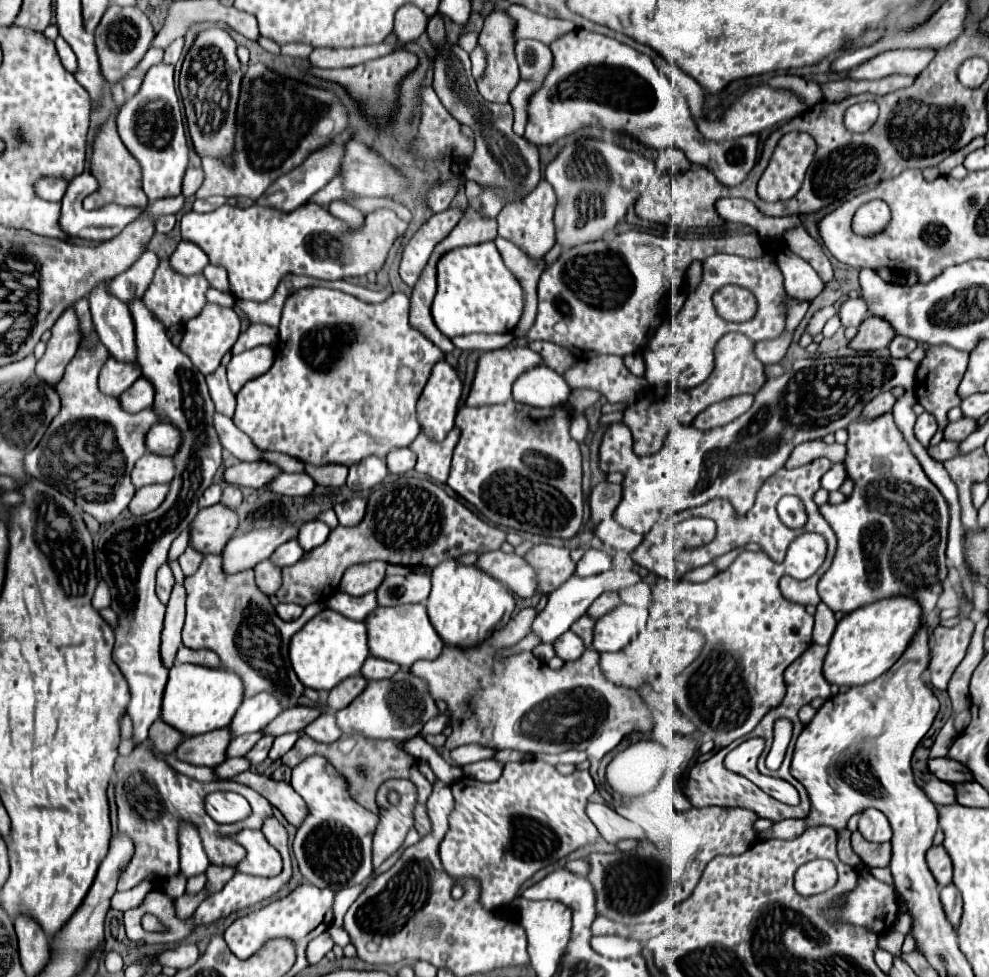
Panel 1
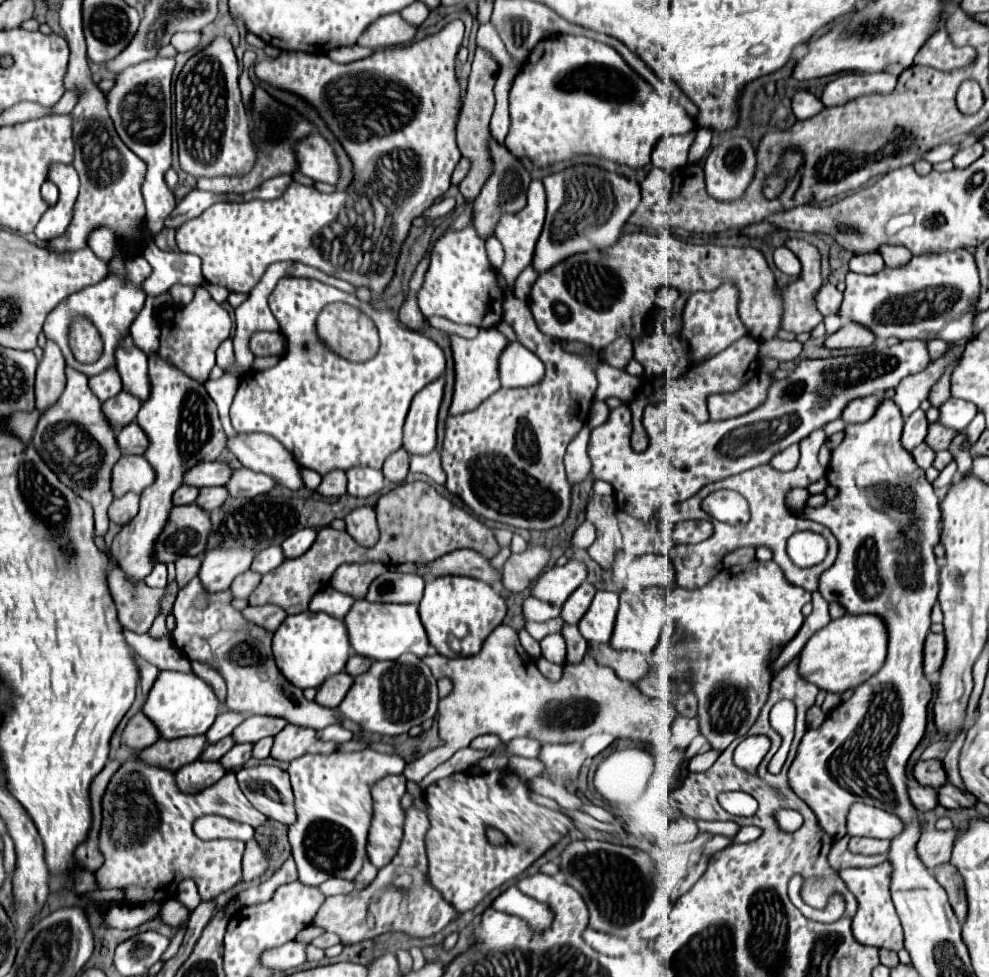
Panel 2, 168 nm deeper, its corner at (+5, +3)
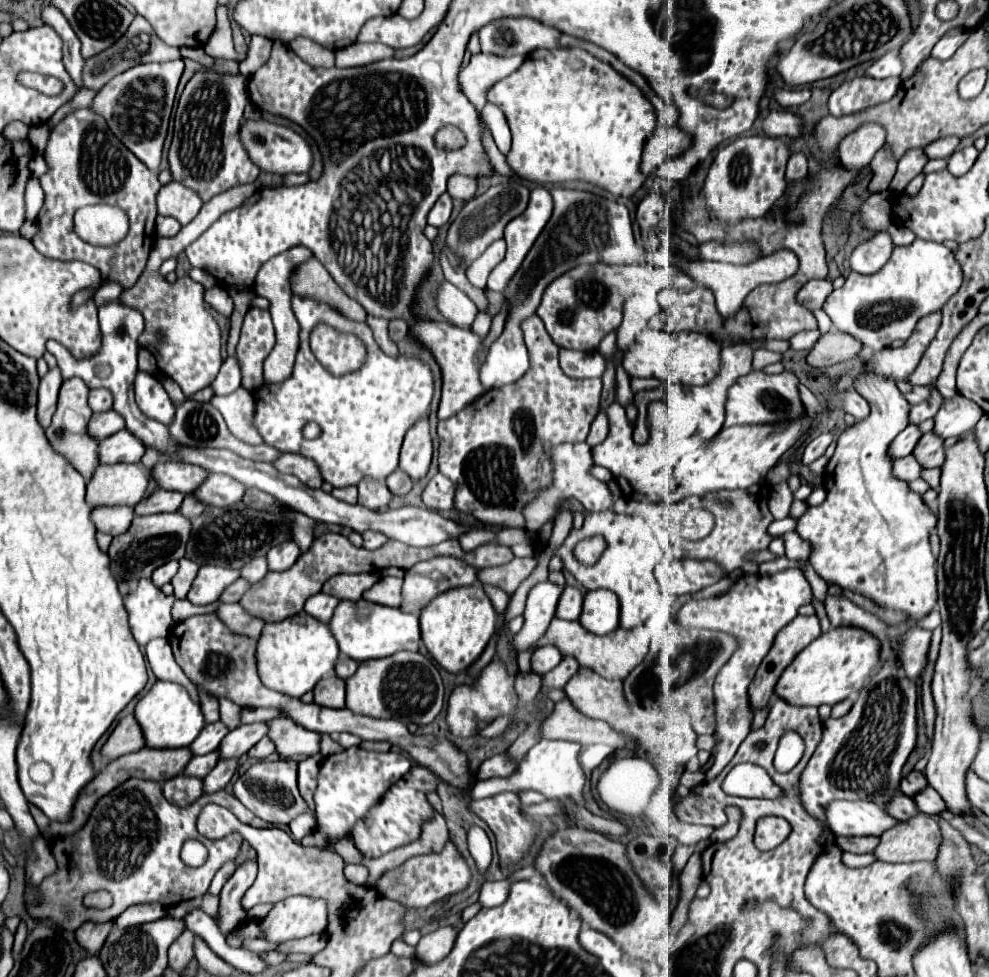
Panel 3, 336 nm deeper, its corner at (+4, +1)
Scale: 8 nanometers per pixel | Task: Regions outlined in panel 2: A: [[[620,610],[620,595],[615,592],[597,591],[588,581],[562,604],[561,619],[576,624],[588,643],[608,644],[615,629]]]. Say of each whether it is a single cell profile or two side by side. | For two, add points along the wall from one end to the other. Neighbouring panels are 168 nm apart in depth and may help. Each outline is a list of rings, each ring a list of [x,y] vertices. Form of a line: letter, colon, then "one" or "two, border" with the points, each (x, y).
A: two, border (598, 591), (593, 596), (578, 624)

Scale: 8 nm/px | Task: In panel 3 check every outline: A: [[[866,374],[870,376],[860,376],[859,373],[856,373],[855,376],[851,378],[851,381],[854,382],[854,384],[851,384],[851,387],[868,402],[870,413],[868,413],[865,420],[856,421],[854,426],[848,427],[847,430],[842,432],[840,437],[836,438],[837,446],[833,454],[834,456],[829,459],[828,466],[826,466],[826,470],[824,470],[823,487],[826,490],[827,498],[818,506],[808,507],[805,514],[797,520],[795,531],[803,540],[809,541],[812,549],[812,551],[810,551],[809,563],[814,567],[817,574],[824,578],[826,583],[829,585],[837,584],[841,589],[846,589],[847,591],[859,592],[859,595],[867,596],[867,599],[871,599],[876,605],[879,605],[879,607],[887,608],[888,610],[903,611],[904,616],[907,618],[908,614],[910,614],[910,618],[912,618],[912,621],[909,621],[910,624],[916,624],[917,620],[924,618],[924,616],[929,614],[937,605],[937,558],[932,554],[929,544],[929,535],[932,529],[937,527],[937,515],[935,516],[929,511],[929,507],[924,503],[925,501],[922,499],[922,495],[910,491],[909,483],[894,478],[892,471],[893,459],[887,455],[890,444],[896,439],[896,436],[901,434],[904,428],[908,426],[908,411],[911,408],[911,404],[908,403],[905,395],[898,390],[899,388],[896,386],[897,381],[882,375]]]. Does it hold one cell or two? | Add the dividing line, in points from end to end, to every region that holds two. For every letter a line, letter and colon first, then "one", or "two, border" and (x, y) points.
A: one

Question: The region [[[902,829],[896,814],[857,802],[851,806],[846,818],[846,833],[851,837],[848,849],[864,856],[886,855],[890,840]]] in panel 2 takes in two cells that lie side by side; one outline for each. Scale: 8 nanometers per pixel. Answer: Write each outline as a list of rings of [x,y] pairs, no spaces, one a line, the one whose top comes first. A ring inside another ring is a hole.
[[[857,802],[851,806],[846,818],[846,833],[850,837],[869,837],[891,840],[900,834],[902,822],[896,814],[879,807]]]
[[[852,836],[848,841],[848,849],[853,854],[872,856],[886,855],[890,848],[890,840]]]

